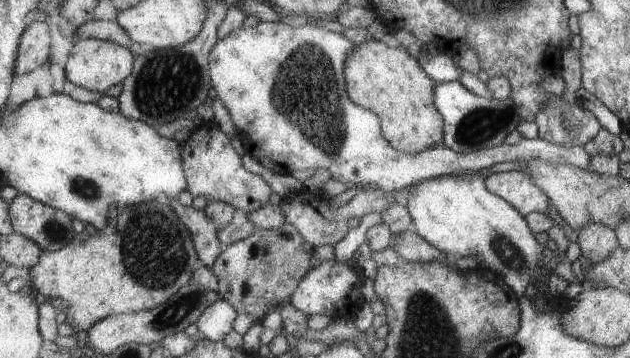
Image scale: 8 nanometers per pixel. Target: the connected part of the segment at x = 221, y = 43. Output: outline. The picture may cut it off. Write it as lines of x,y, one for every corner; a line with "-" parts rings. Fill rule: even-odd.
260,22
255,26
242,25
223,38
218,38
207,55
207,70
211,73
214,95
227,109
235,124
236,137
241,141
245,153
249,153
266,170
279,175
289,175
294,170
326,169
332,178
349,186
373,183
384,193
397,193
412,183
430,177
447,176
455,172
482,170
503,161
540,160
546,163
568,164
589,171
590,156
583,146
565,148
540,138
526,139
511,145
500,144
494,148
481,149
472,153
457,154
446,147
434,147
415,154
405,154
392,149
382,134
379,117
350,103
346,97
344,77
345,60
354,45
342,34
326,28
303,25
292,27
282,22

